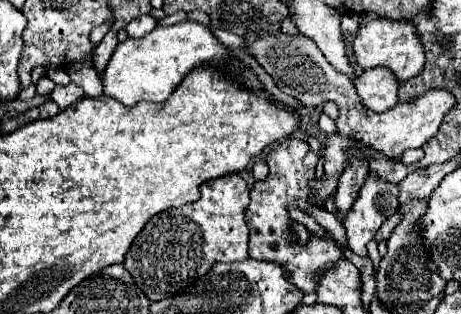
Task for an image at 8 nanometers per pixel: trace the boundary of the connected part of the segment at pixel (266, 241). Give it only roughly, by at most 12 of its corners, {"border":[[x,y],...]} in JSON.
{"border":[[299,138],[267,154],[247,206],[249,256],[277,262],[293,286],[343,258],[337,242],[293,242],[289,206],[313,198],[317,156]]}

